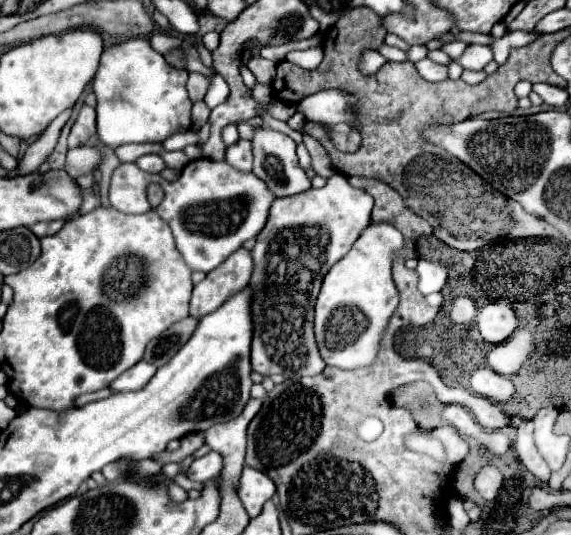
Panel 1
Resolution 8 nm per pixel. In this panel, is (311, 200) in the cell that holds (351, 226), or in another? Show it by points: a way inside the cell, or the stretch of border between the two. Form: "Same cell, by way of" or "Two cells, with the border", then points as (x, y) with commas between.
Same cell, by way of (347, 228)

